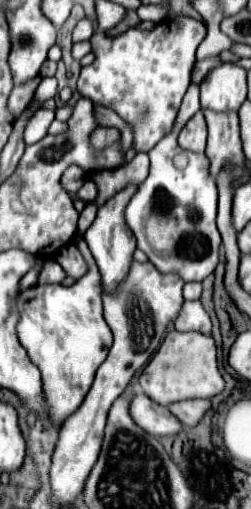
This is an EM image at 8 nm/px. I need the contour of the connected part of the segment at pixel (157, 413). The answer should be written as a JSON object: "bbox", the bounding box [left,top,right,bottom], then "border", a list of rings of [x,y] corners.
{"bbox":[130,392,182,436],"border":[[[142,392],[134,396],[130,406],[136,424],[154,436],[174,436],[182,430],[180,420],[176,420],[176,416],[172,416],[168,408],[148,400],[148,396],[144,396]]]}

